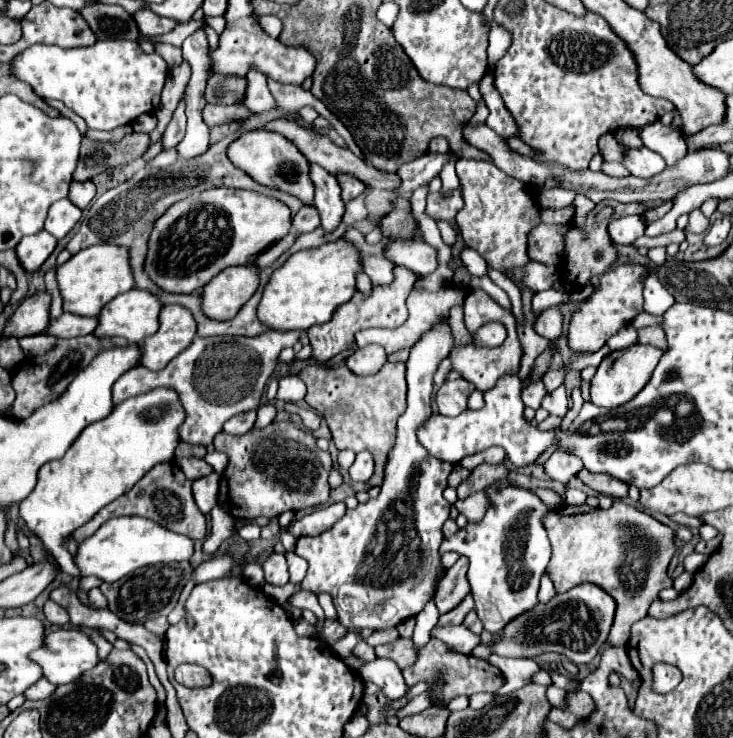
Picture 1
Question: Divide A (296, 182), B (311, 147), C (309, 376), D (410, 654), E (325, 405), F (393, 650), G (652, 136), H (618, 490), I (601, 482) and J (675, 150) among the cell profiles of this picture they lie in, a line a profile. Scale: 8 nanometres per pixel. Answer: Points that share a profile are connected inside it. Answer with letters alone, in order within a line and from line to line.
A
B
C E
D F
G J
H I

